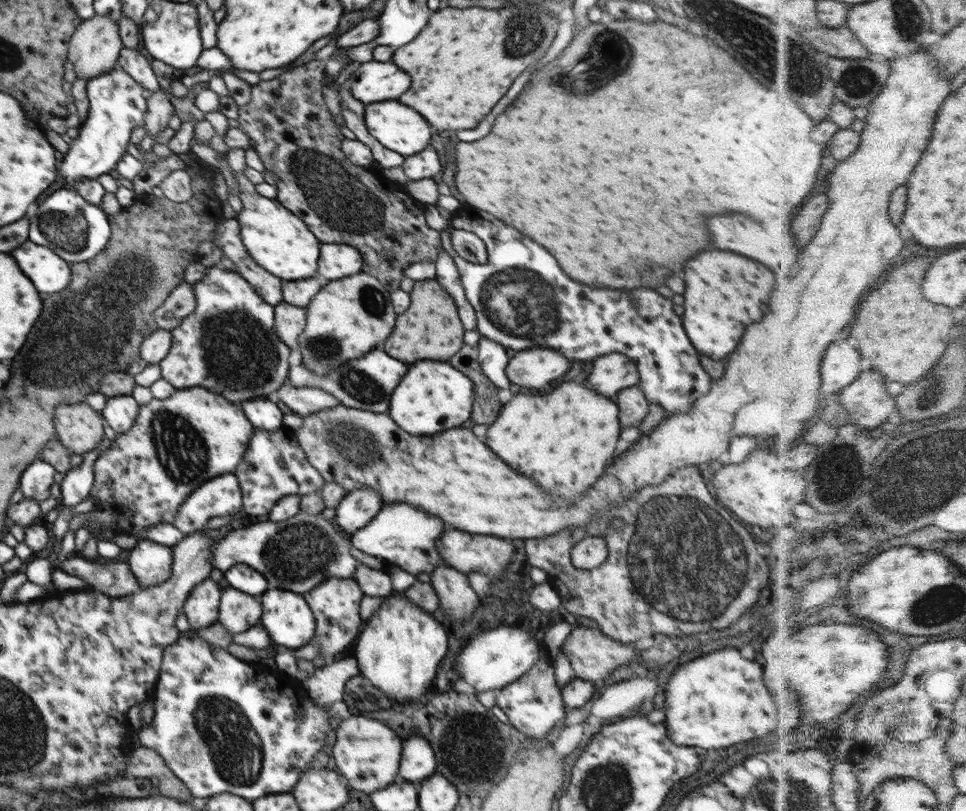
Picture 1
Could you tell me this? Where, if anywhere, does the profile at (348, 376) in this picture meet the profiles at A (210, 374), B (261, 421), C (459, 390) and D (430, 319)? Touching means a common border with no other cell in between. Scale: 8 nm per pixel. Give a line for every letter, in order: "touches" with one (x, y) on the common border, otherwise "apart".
A: touches (288, 373)
B: apart
C: touches (395, 388)
D: touches (393, 357)

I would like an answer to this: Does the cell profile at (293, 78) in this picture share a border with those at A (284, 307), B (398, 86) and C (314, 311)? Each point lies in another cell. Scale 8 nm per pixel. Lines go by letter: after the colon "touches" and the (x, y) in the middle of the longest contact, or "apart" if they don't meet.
A: apart
B: apart
C: touches (377, 279)

